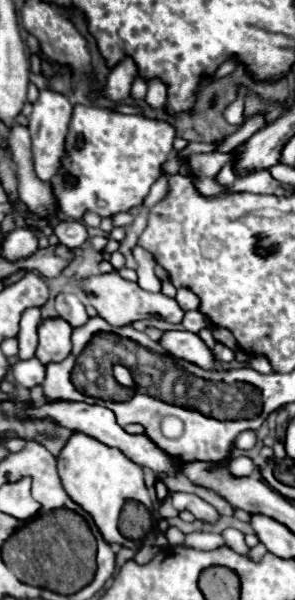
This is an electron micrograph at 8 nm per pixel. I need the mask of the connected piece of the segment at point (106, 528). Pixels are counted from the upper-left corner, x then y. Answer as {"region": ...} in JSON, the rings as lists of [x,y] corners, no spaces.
{"region":[[[77,431],[69,437],[65,447],[57,455],[57,469],[59,469],[59,477],[61,477],[61,483],[63,483],[63,489],[67,491],[67,495],[95,519],[95,525],[99,527],[101,535],[109,543],[113,543],[113,545],[121,543],[121,545],[127,545],[128,548],[138,548],[142,545],[141,542],[123,537],[117,529],[119,515],[121,515],[125,501],[129,501],[129,499],[139,501],[151,512],[157,511],[158,508],[157,496],[145,487],[143,471],[137,463],[133,463],[129,457],[125,457],[119,449],[107,447],[101,441]]]}

